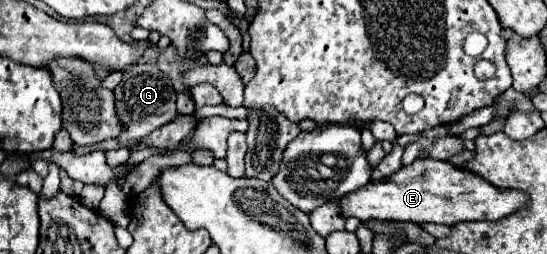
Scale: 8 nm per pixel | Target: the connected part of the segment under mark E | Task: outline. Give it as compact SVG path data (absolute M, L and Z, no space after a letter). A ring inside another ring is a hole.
M416 158L410 166L402 166L396 174L346 194L340 208L344 218L356 216L360 222L378 218L452 226L470 220L502 220L518 212L522 206L526 206L526 202L528 198L522 190L498 190L498 186L490 186L490 182L482 180L478 174L470 174L470 170L458 168L446 160Z

